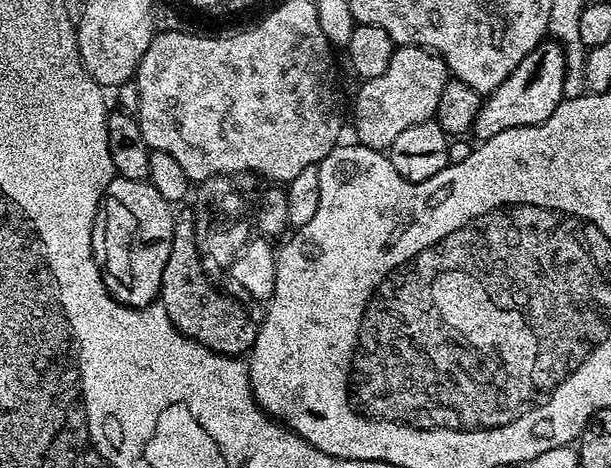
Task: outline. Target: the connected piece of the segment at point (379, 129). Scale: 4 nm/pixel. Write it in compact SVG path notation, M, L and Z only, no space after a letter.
M409 44L399 45L385 72L378 74L378 78L363 81L356 92L356 101L350 104L350 124L356 127L355 139L379 152L388 150L402 130L435 117L442 86L446 86L449 78L446 62L435 52Z

